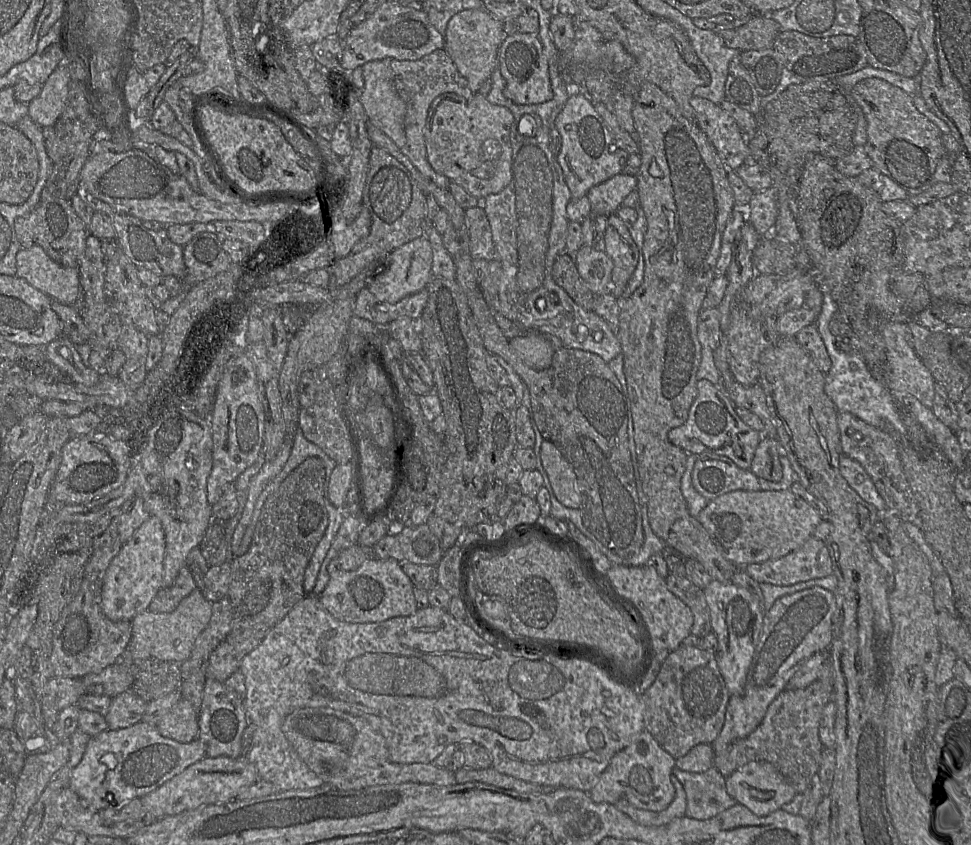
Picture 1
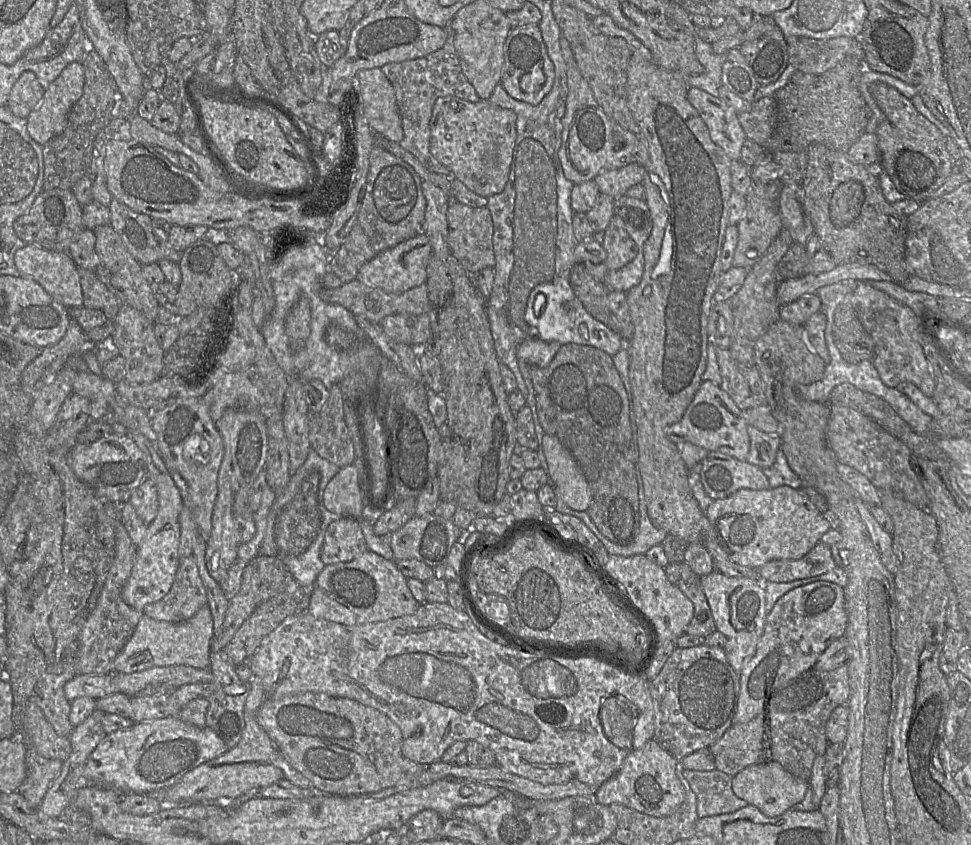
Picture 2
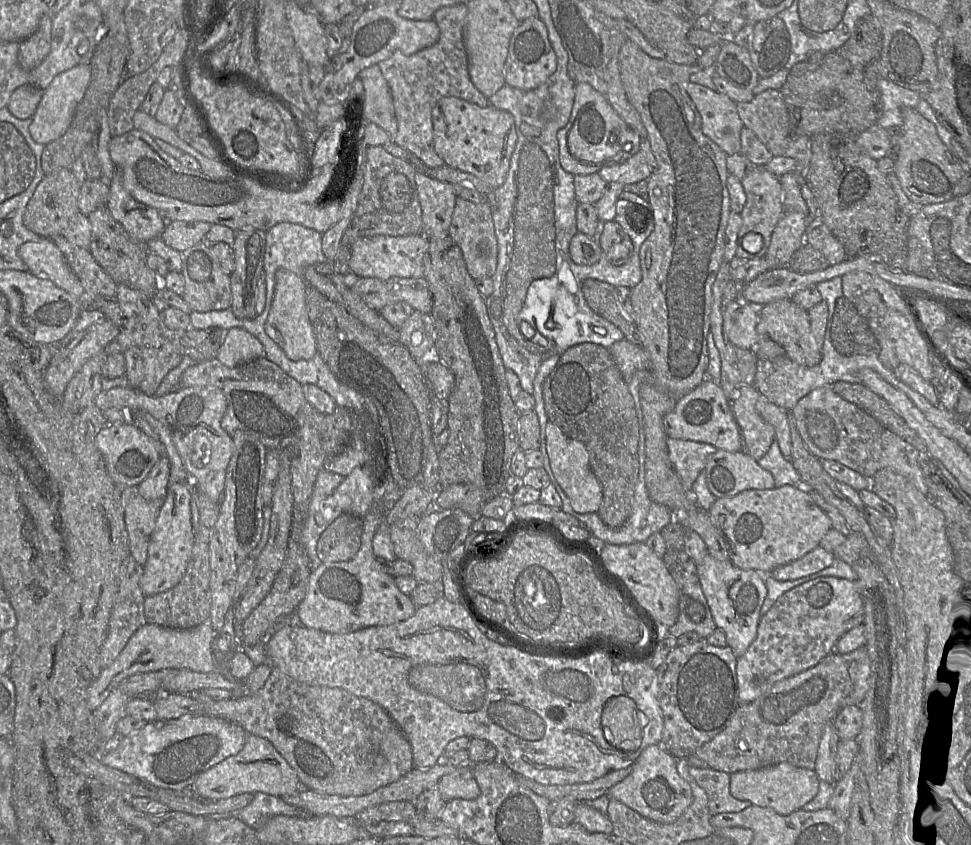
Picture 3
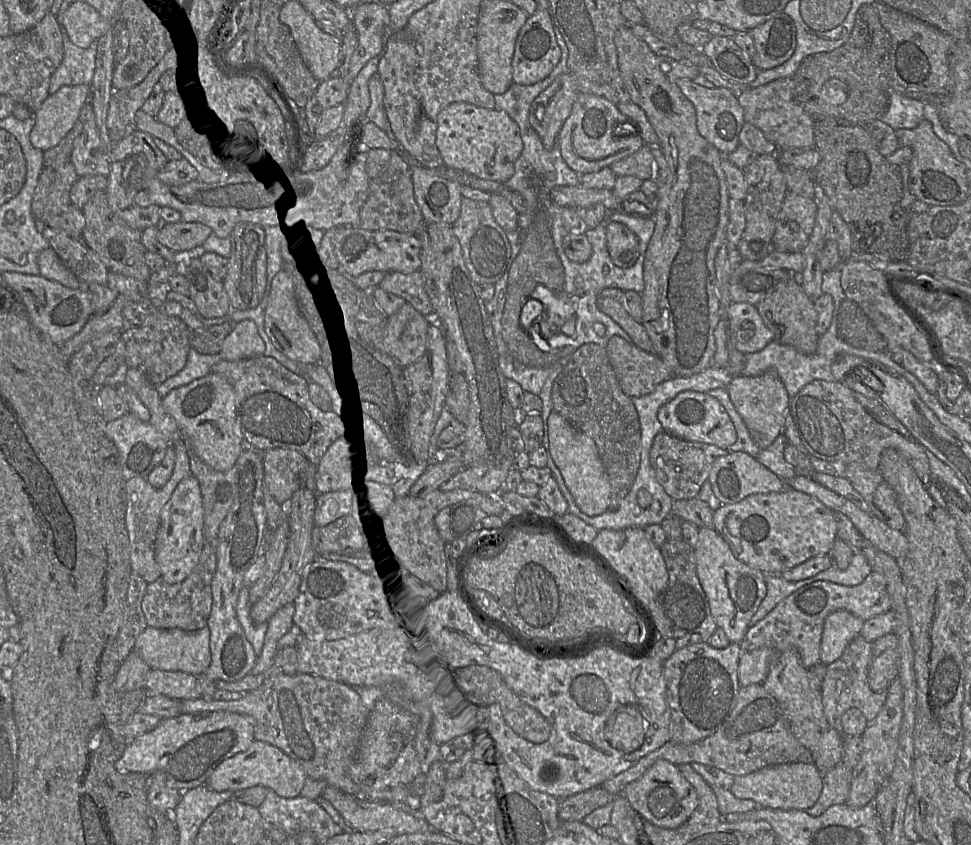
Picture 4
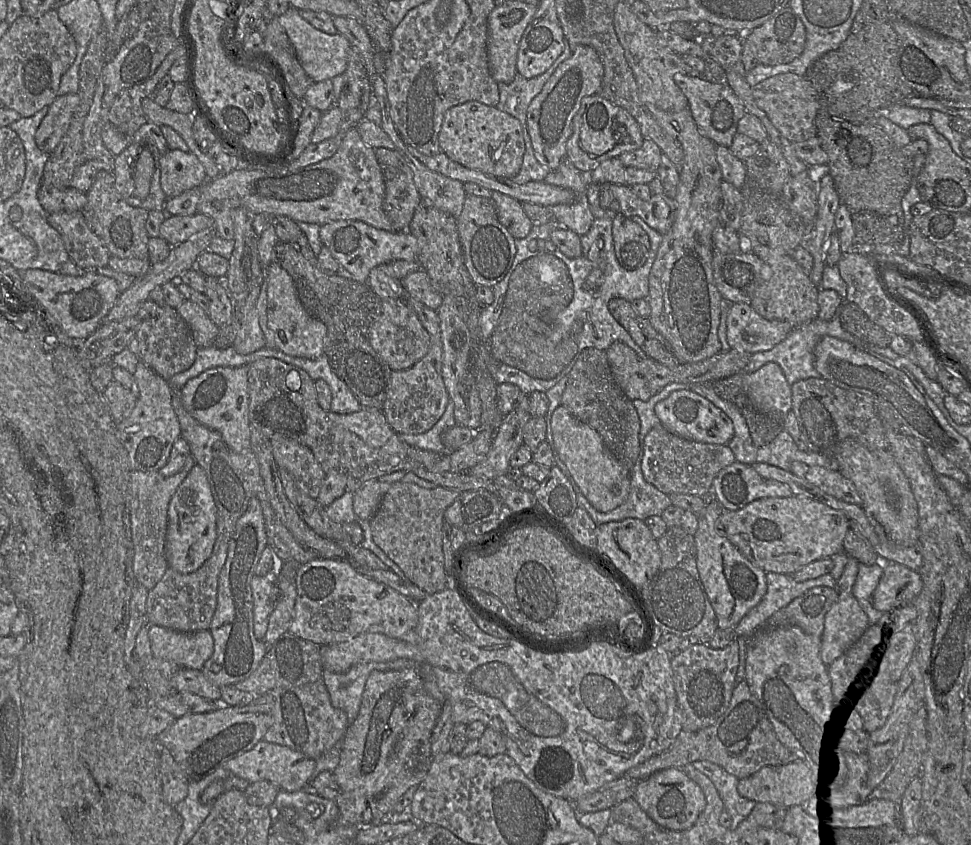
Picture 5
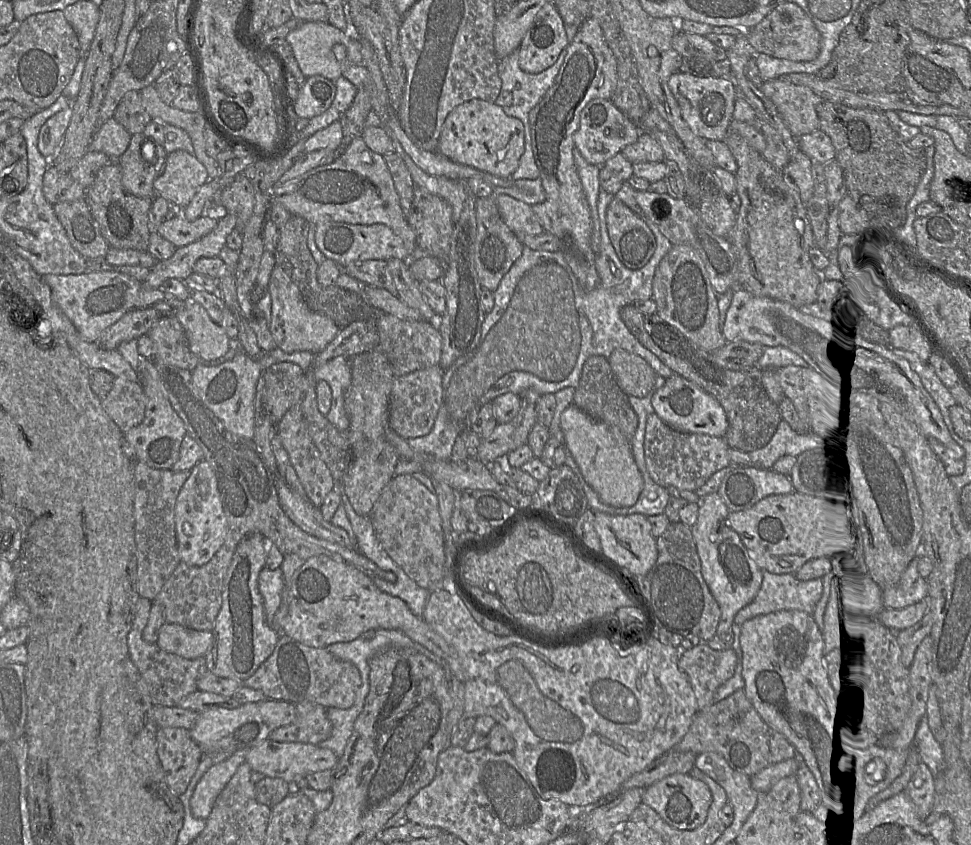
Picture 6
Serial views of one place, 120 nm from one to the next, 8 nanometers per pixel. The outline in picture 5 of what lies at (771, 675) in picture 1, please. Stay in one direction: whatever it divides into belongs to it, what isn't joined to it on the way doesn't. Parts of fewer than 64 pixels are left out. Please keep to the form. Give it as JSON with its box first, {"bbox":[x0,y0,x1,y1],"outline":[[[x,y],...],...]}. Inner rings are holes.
{"bbox":[758,562,923,638],"outline":[[[897,562],[882,563],[883,574],[872,595],[873,607],[889,612],[913,604],[923,588],[919,573]],[[837,585],[836,589],[814,587],[775,612],[758,629],[799,627],[806,634],[821,638],[825,614],[838,598]]]}

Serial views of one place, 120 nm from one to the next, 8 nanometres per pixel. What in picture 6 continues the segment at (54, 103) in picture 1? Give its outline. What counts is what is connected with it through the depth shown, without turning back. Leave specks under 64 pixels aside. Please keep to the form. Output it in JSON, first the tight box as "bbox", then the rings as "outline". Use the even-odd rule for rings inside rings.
{"bbox":[38,107,72,159],"outline":[[[68,107],[50,117],[40,128],[38,149],[46,158],[51,159],[58,151],[72,118],[72,107]]]}

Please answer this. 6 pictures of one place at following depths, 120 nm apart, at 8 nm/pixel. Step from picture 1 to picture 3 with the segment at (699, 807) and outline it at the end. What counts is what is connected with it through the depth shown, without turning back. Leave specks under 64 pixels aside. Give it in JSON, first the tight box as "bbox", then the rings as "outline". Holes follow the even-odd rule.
{"bbox":[689,767,751,815],"outline":[[[689,767],[689,774],[704,789],[708,797],[708,810],[712,815],[723,812],[740,812],[751,805],[730,794],[730,774],[710,767]]]}

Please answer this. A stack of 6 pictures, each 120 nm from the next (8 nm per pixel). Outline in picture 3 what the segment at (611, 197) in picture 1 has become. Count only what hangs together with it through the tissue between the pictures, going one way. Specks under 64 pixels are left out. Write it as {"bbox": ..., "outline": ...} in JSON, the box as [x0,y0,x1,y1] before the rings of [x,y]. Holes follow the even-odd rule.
{"bbox":[597,152,651,185],"outline":[[[641,152],[635,153],[623,163],[608,166],[597,172],[606,182],[618,182],[630,185],[641,180],[648,180],[651,170]]]}

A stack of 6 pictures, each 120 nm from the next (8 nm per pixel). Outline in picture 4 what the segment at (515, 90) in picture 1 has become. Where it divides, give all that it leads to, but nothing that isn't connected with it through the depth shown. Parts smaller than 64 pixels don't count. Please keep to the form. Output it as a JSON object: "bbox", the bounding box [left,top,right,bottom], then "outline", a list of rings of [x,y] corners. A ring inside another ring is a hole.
{"bbox":[512,9,560,85],"outline":[[[537,9],[521,27],[512,57],[512,79],[516,84],[532,85],[546,78],[560,61],[555,27],[548,9]]]}

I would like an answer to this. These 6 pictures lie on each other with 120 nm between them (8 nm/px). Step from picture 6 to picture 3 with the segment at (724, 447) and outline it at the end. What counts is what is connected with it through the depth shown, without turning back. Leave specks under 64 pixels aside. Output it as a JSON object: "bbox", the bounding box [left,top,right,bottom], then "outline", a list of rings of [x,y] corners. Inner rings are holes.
{"bbox":[667,439,718,492],"outline":[[[667,439],[669,459],[684,489],[692,492],[692,486],[704,471],[709,457],[718,449],[707,443],[691,440]]]}

